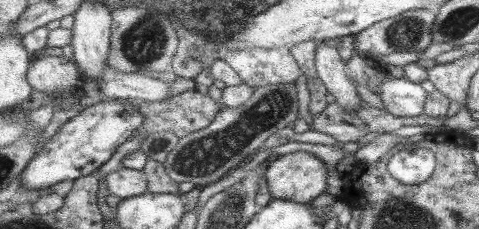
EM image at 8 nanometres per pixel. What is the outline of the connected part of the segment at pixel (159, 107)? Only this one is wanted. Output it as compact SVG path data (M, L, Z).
M188 89L178 95L171 96L165 101L149 102L143 99L131 99L133 106L145 116L146 121L135 134L146 138L157 131L174 132L180 139L195 131L207 128L215 117L222 111L220 104L209 93L201 94L194 89Z

